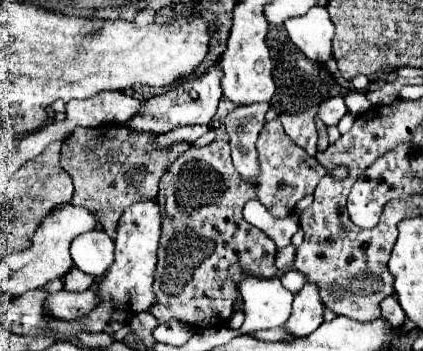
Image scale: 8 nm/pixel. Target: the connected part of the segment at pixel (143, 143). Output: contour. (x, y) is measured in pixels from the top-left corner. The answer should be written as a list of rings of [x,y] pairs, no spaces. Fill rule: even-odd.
[[[105,125],[97,129],[77,127],[61,147],[61,167],[69,173],[75,185],[71,203],[89,209],[107,235],[115,237],[121,213],[145,197],[157,199],[157,185],[161,175],[187,149],[187,143],[177,143],[171,149],[157,151],[151,147],[149,133],[137,135],[123,125]]]

